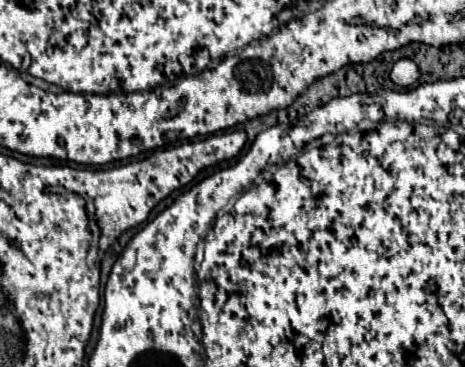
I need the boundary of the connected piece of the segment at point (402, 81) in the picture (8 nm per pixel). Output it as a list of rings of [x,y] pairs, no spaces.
[[[399,60],[395,62],[393,70],[391,70],[391,80],[397,84],[397,86],[411,86],[415,80],[419,78],[419,68],[413,60]]]

